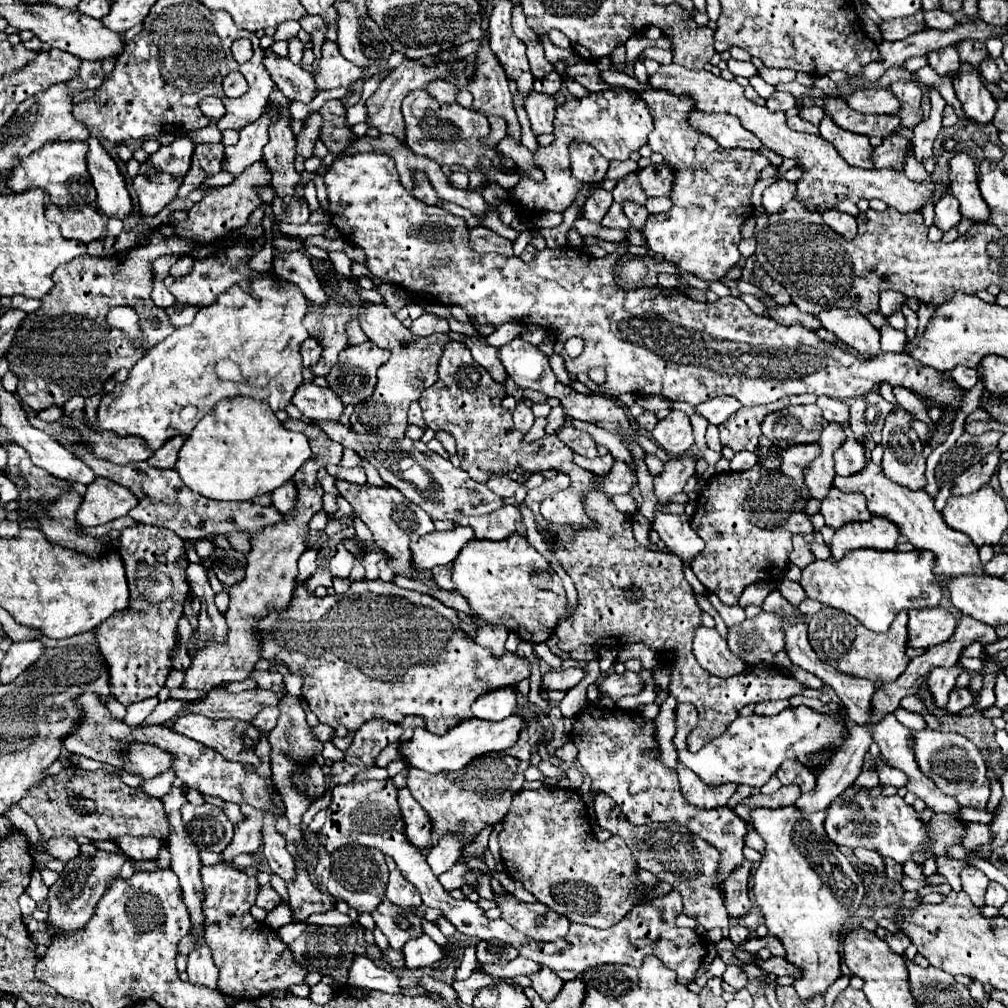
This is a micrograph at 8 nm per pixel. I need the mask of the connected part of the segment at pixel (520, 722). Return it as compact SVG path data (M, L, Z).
M529 706L521 708L519 714L511 714L499 722L491 722L491 720L481 720L481 718L471 718L467 722L461 722L459 726L453 726L447 734L437 736L431 734L423 728L417 728L413 738L409 742L403 742L403 754L405 760L409 760L415 768L421 768L425 772L437 774L441 770L459 770L465 764L469 764L473 758L489 754L489 752L503 752L511 746L515 746L515 742L519 740L519 732L531 724L531 722L539 722L539 714L535 710L531 710Z

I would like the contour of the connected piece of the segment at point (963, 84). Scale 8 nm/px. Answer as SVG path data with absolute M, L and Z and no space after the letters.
M963 62L953 78L953 88L969 120L983 122L983 124L993 120L997 110L997 100L983 84L981 74L975 66L969 66L967 62Z

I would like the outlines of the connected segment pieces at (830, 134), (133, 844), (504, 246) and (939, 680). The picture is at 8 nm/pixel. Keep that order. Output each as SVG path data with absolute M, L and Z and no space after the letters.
M827 116L819 124L819 134L821 134L821 138L825 138L827 142L831 142L837 148L837 152L841 154L841 158L847 164L857 166L857 168L867 168L867 170L873 168L873 164L871 164L873 146L869 144L867 136L841 130Z
M127 836L127 838L117 838L115 842L125 850L127 856L131 856L139 862L157 860L161 848L165 846L165 842L159 838L131 838L131 836Z
M485 226L471 228L471 248L479 250L479 252L507 252L507 254L513 254L513 244L507 238L497 236L493 230L489 230Z
M959 664L951 666L951 668L933 668L929 678L927 678L927 686L935 698L935 704L937 706L945 706L947 704L947 698L949 698L949 692L955 688L955 682L957 682L957 676L963 672L963 668Z

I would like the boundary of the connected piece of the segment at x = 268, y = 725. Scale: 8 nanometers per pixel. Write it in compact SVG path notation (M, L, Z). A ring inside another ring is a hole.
M267 706L263 708L255 718L253 718L253 724L259 728L259 730L273 730L275 724L277 724L277 718L279 718L279 708L273 708L273 706Z

